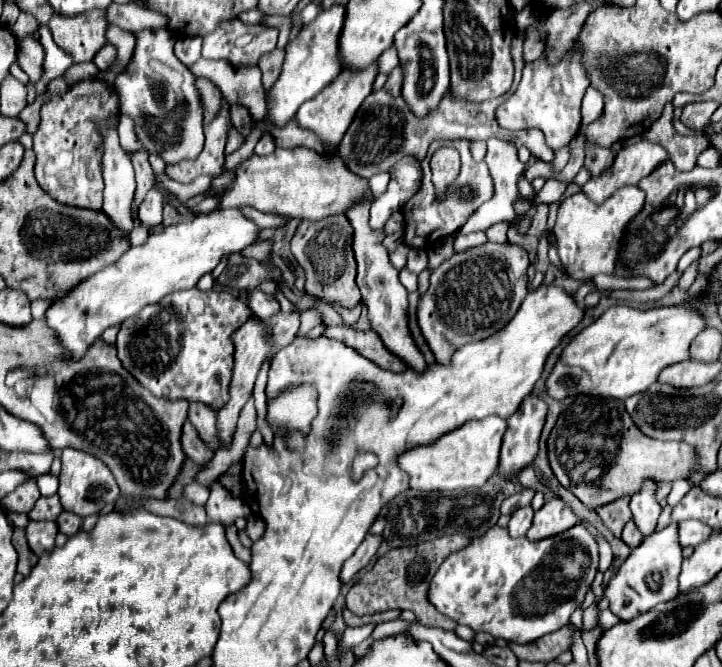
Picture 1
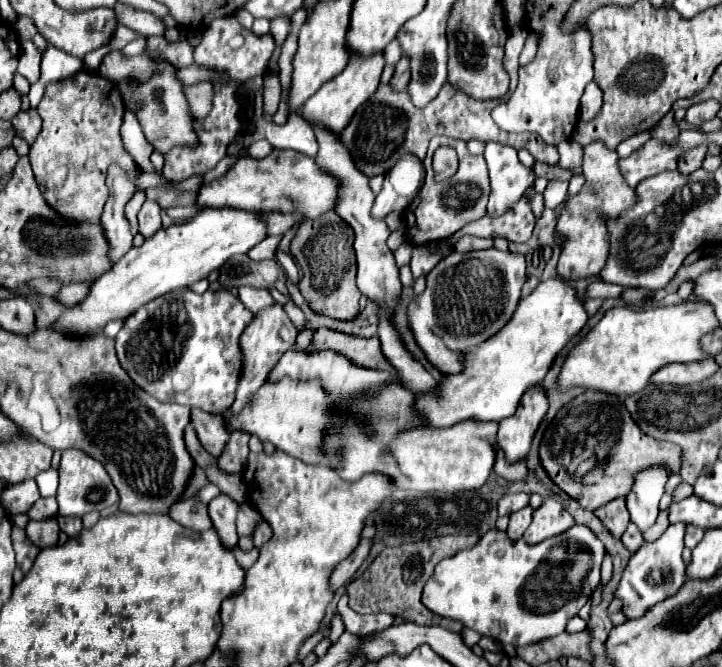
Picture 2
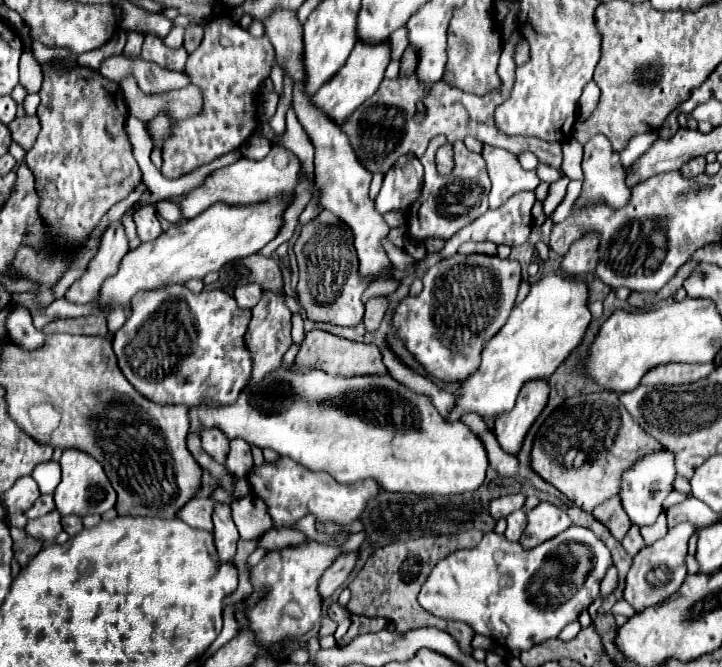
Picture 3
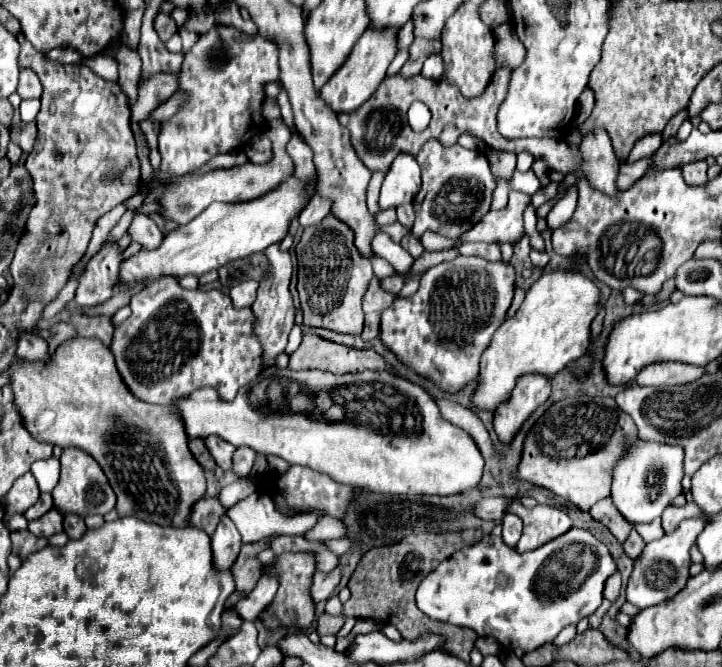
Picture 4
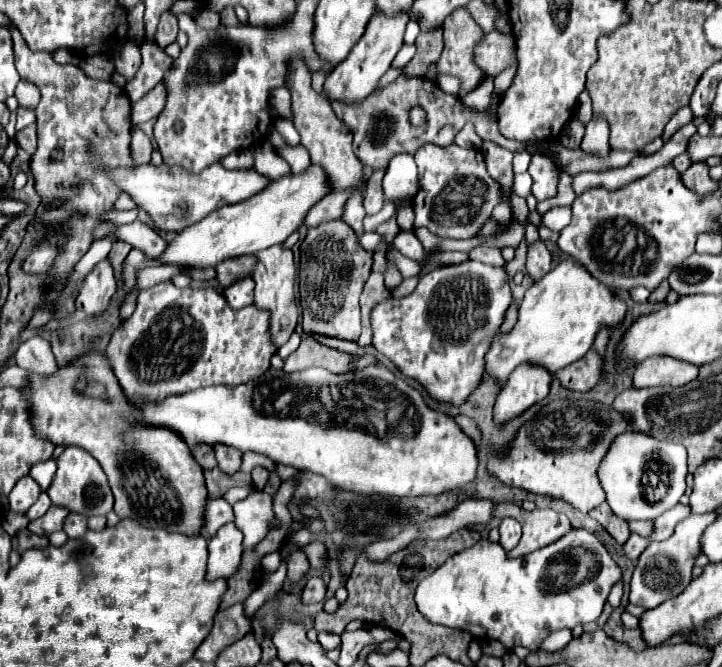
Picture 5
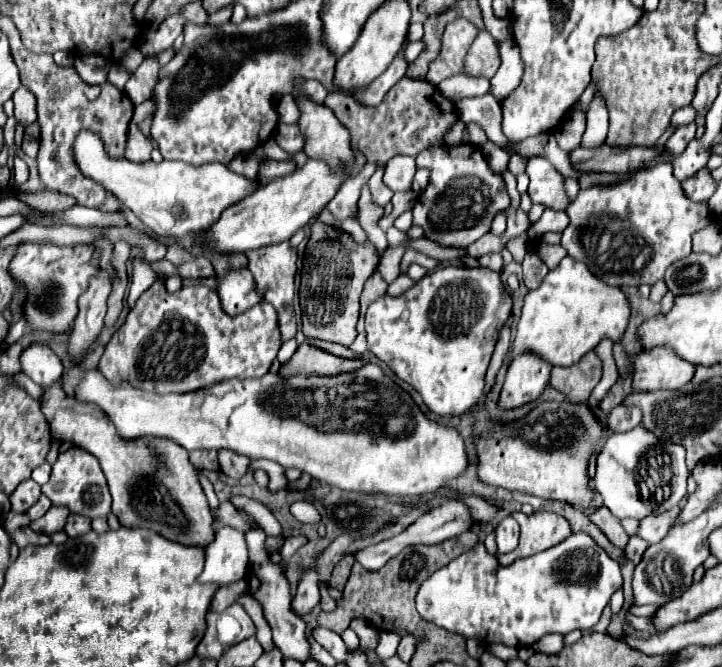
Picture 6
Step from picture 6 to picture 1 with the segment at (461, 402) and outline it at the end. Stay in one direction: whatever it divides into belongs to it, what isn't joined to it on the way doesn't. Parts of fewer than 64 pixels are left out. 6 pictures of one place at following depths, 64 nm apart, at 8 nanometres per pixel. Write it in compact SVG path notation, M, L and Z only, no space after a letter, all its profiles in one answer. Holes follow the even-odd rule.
M486 242L454 254L432 272L430 288L418 302L418 324L436 362L448 364L456 348L492 336L514 318L528 294L528 266L528 252L522 246Z

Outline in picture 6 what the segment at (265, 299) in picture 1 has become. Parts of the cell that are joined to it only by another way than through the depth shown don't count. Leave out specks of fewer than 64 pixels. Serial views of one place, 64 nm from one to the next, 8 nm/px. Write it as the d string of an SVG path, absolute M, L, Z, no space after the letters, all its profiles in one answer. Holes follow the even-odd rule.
M248 268L244 270L234 270L224 278L218 278L218 296L222 302L222 308L230 314L242 314L248 308L256 306L258 302L262 302L254 278L250 274Z

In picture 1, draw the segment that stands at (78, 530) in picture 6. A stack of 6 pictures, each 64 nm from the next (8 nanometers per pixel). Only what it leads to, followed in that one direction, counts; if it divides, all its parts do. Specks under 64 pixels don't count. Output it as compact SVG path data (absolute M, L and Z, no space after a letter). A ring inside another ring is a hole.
M62 512L58 518L56 518L56 524L58 524L58 530L66 536L72 536L80 530L82 526L82 518L72 514L72 512Z

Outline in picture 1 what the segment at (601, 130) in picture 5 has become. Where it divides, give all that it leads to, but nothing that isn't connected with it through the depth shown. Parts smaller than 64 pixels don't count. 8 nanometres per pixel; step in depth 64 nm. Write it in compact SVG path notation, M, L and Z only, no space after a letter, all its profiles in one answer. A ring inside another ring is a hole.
M588 146L586 148L586 160L584 160L584 166L592 172L592 176L600 174L604 168L608 168L614 160L614 154L612 150L608 148L600 148L600 146ZM638 186L620 188L604 204L590 202L582 192L564 198L556 218L556 248L570 278L592 280L596 274L612 276L618 270L618 248L626 236L628 224L644 206L644 192Z

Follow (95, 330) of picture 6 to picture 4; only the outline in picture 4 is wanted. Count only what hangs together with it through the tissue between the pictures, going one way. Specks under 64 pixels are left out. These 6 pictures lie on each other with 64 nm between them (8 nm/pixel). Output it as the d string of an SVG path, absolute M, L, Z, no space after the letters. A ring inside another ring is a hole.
M108 242L102 250L88 262L84 274L78 280L74 300L80 306L94 306L108 300L114 292L114 284L118 280L118 270L122 262L122 250L118 242Z

